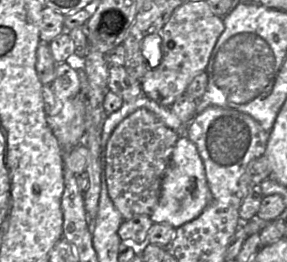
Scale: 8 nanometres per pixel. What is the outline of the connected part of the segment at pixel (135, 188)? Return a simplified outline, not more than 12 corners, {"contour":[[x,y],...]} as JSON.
{"contour":[[145,108],[112,132],[108,195],[150,215],[180,134]]}

